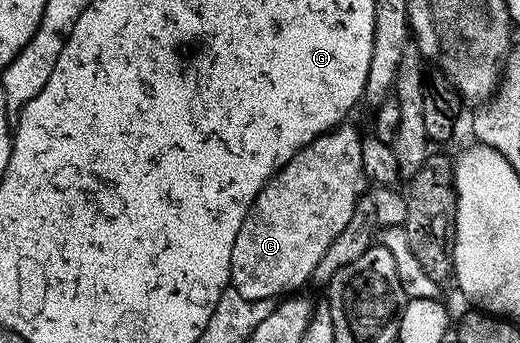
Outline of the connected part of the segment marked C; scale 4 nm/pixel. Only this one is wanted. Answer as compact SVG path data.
M340 124L325 134L319 134L305 148L301 148L261 188L253 200L237 240L233 240L231 257L231 285L245 300L278 299L291 296L312 279L321 256L333 244L353 216L355 200L361 193L359 182L364 181L361 148L363 138L353 127Z

